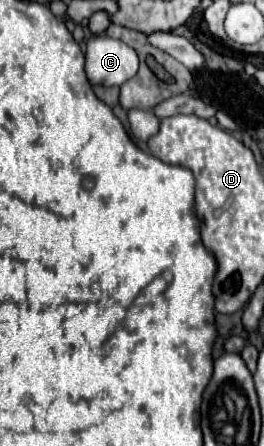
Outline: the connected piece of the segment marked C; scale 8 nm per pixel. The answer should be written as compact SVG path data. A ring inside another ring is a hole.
M105 34L93 36L87 42L85 72L91 84L121 86L137 74L137 52L121 40L113 40Z

